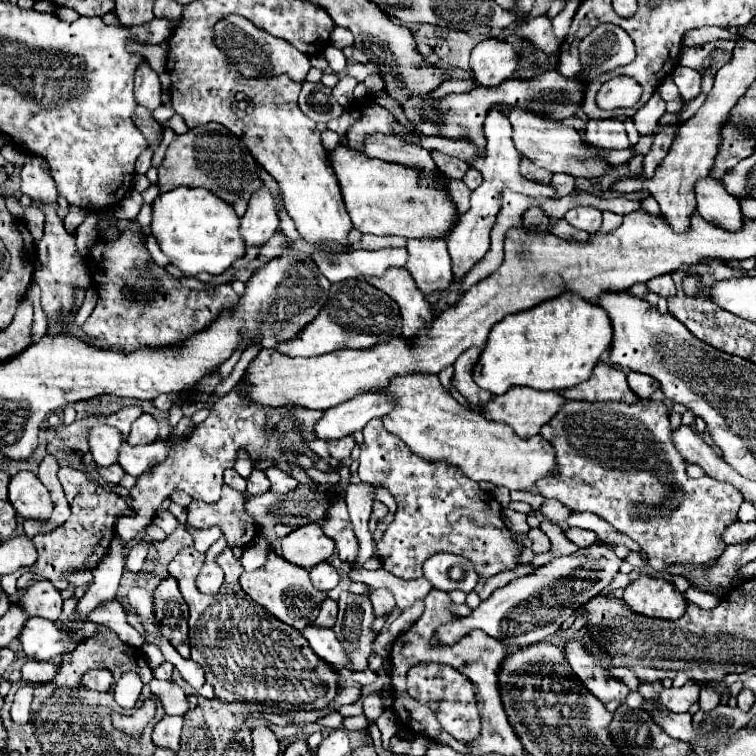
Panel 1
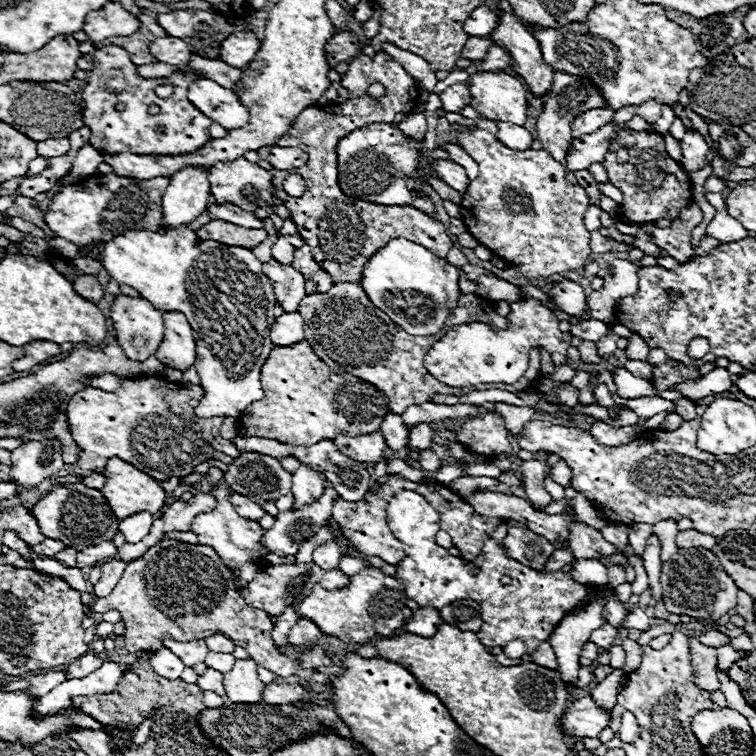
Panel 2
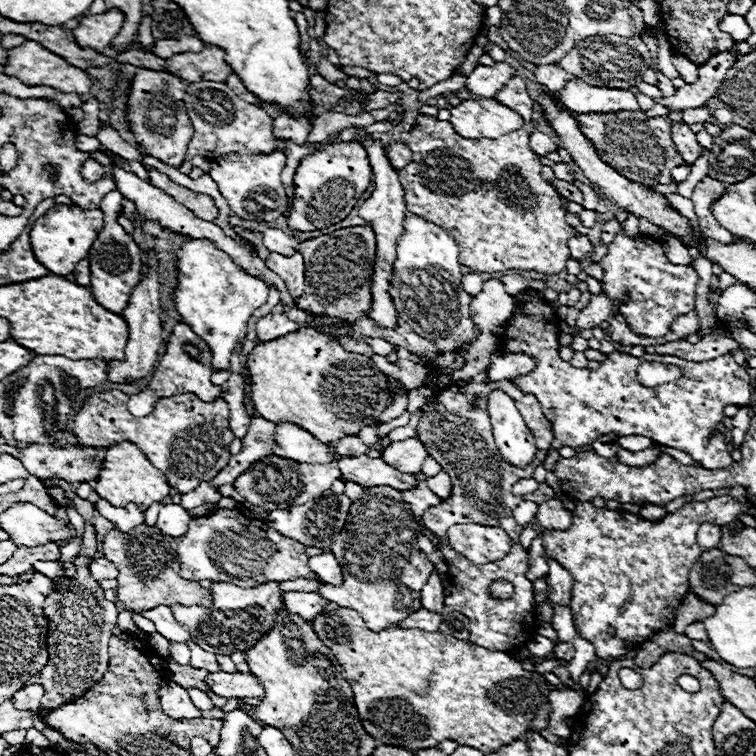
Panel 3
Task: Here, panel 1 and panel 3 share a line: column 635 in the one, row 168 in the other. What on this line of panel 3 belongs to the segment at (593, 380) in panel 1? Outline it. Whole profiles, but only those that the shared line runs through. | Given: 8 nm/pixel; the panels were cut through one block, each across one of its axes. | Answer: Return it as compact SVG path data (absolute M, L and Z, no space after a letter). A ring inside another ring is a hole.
M394 142L386 146L386 156L390 158L390 164L394 166L394 170L402 170L410 162L410 150L402 142Z

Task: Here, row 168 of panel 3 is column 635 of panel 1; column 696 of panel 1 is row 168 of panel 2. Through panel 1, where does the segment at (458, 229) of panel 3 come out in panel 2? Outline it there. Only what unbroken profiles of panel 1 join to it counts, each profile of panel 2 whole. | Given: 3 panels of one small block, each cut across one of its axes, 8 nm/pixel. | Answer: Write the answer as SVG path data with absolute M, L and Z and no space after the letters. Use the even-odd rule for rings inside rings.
M480 120L480 124L476 126L476 130L466 130L466 132L460 132L458 134L458 144L478 162L478 168L480 168L480 174L476 180L472 180L464 192L464 198L462 198L462 220L468 228L468 232L480 242L484 244L488 250L492 250L492 254L498 254L500 258L504 258L506 262L510 262L512 266L516 266L520 270L520 274L528 276L528 278L550 278L552 274L562 274L566 270L576 270L576 268L582 268L586 258L592 254L590 252L590 232L584 228L584 212L588 208L588 196L584 192L582 186L578 184L570 184L566 182L566 170L560 162L554 162L554 158L550 158L550 154L546 154L544 150L524 150L524 152L516 152L516 150L510 150L506 148L502 142L498 142L496 138L496 124L492 120Z

